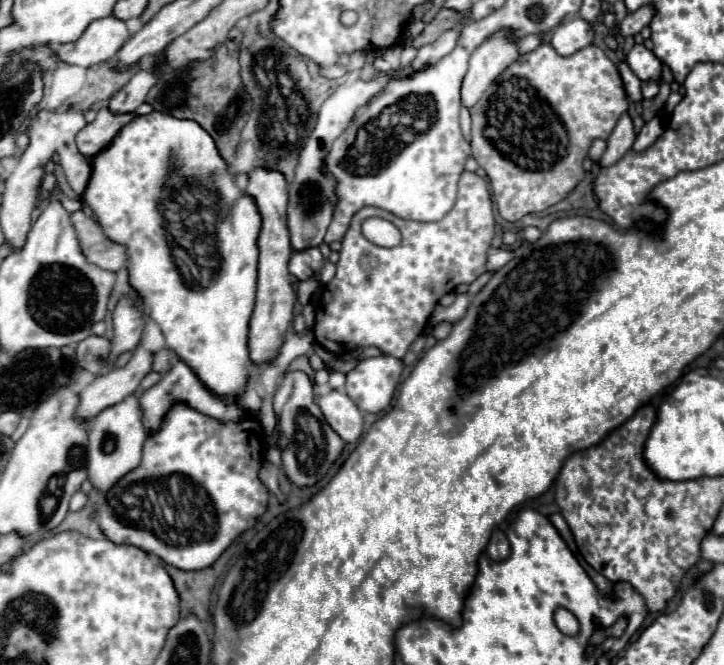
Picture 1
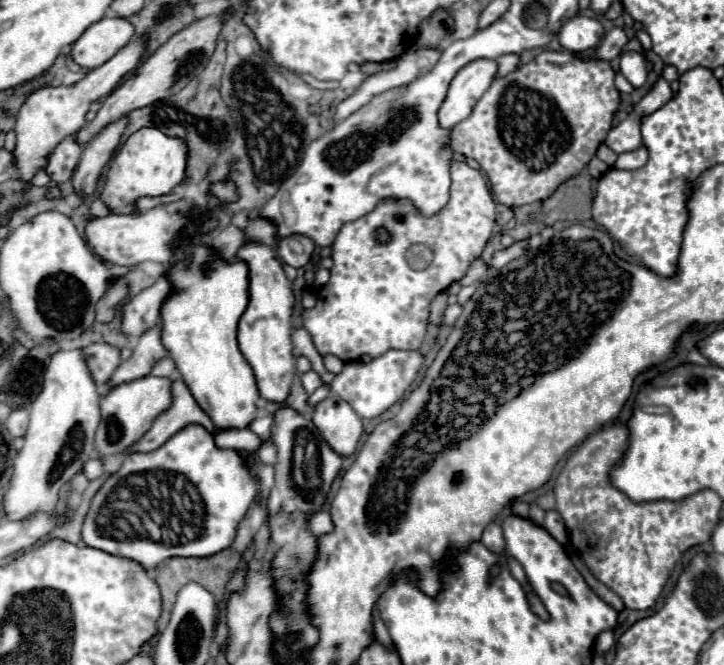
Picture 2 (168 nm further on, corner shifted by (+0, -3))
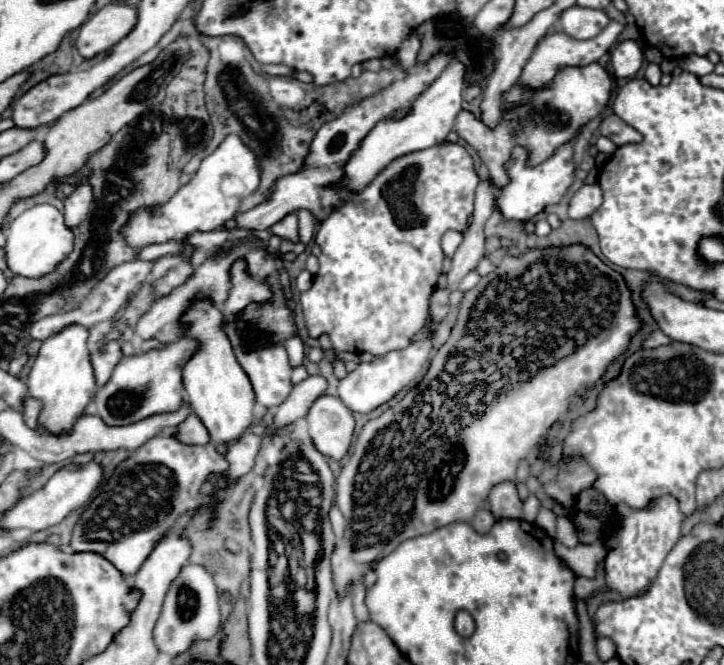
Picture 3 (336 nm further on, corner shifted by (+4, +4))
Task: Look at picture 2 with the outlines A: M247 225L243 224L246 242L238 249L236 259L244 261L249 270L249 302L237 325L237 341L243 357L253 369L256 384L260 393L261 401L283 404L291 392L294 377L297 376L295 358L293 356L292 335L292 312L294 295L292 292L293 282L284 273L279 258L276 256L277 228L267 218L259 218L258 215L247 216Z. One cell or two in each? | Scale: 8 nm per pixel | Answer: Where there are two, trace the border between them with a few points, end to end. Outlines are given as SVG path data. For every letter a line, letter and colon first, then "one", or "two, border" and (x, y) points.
A: one

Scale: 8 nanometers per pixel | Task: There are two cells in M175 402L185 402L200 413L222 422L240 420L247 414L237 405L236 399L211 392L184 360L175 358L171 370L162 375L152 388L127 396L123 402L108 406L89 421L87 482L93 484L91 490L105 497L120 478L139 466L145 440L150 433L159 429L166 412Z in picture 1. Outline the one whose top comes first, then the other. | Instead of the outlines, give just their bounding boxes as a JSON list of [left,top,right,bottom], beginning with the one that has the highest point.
[[137,358,247,434],[88,394,149,497]]

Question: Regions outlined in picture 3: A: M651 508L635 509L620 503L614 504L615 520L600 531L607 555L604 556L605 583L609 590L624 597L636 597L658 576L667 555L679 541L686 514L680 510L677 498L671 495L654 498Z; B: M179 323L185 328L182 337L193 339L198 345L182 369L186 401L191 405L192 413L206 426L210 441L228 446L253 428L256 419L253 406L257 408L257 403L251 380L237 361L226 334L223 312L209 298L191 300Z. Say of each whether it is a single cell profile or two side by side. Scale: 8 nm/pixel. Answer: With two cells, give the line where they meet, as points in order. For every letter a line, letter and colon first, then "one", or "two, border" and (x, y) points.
A: one
B: one

